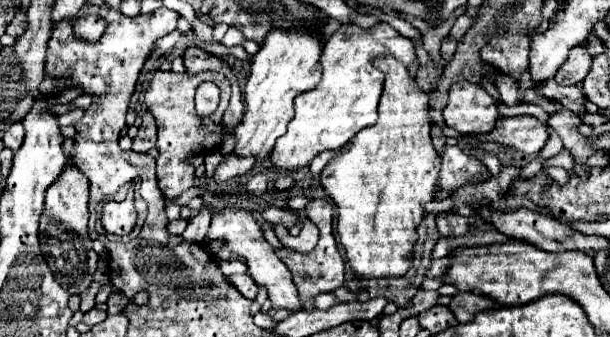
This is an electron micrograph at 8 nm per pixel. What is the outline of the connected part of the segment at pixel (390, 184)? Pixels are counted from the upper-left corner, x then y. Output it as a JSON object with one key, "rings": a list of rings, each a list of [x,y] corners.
{"rings":[[[377,57],[377,69],[385,71],[383,93],[379,103],[379,119],[373,127],[363,129],[351,141],[349,149],[335,155],[321,171],[321,187],[337,205],[337,233],[353,271],[365,279],[371,277],[401,277],[413,265],[411,249],[417,241],[417,225],[425,215],[425,205],[433,201],[433,185],[441,171],[441,157],[431,143],[429,123],[429,97],[419,89],[409,69],[393,57]]]}

